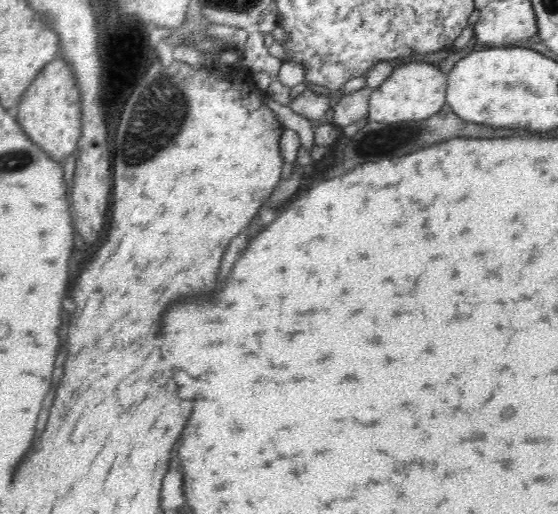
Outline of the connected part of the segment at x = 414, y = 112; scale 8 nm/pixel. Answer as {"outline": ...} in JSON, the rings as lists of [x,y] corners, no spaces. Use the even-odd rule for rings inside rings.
{"outline":[[[411,62],[400,65],[378,88],[373,89],[369,100],[368,120],[374,122],[419,121],[434,116],[446,102],[447,74],[433,63]]]}

